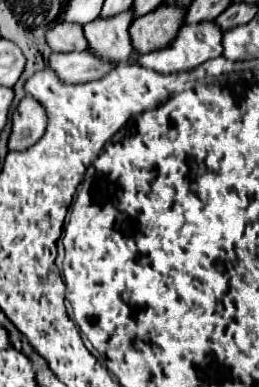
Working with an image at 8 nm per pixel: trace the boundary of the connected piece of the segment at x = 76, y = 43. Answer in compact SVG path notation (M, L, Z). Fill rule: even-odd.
M60 23L46 33L52 51L86 51L86 37L82 37L82 25Z

